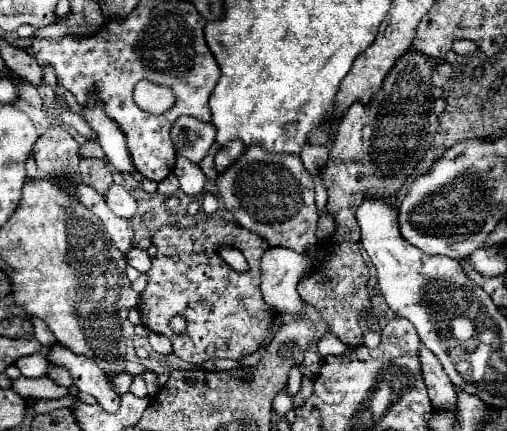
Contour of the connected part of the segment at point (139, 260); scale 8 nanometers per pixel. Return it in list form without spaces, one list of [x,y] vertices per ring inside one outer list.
[[[133,247],[133,251],[129,251],[129,253],[125,255],[125,259],[127,259],[127,263],[129,263],[131,267],[135,267],[139,273],[147,273],[147,271],[151,269],[151,257],[149,257],[149,253],[143,251],[143,249],[139,249],[139,247]]]

